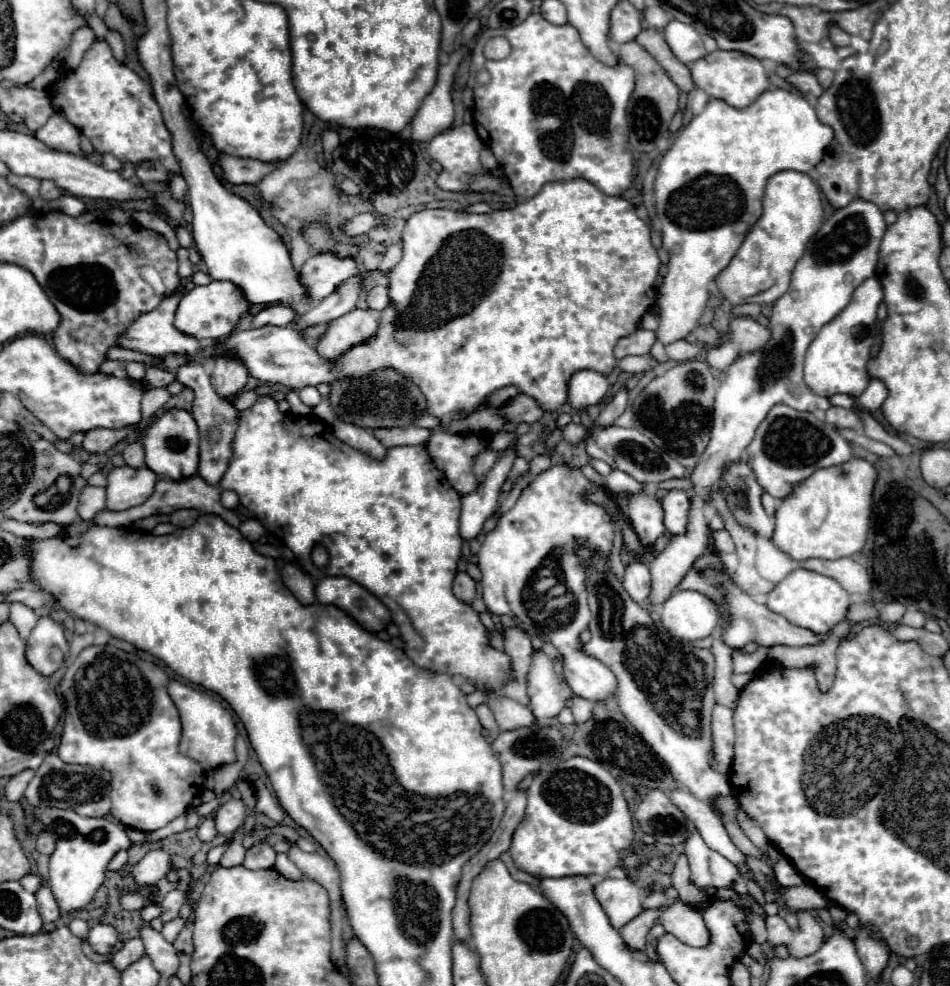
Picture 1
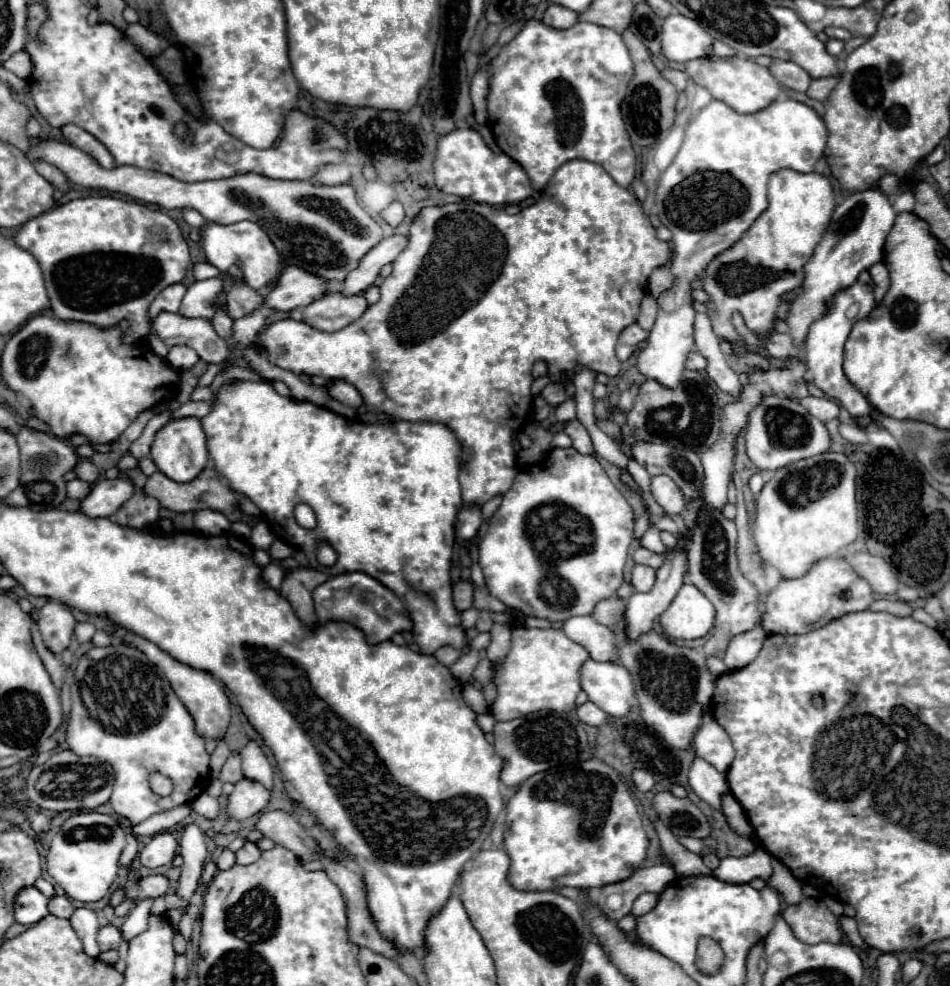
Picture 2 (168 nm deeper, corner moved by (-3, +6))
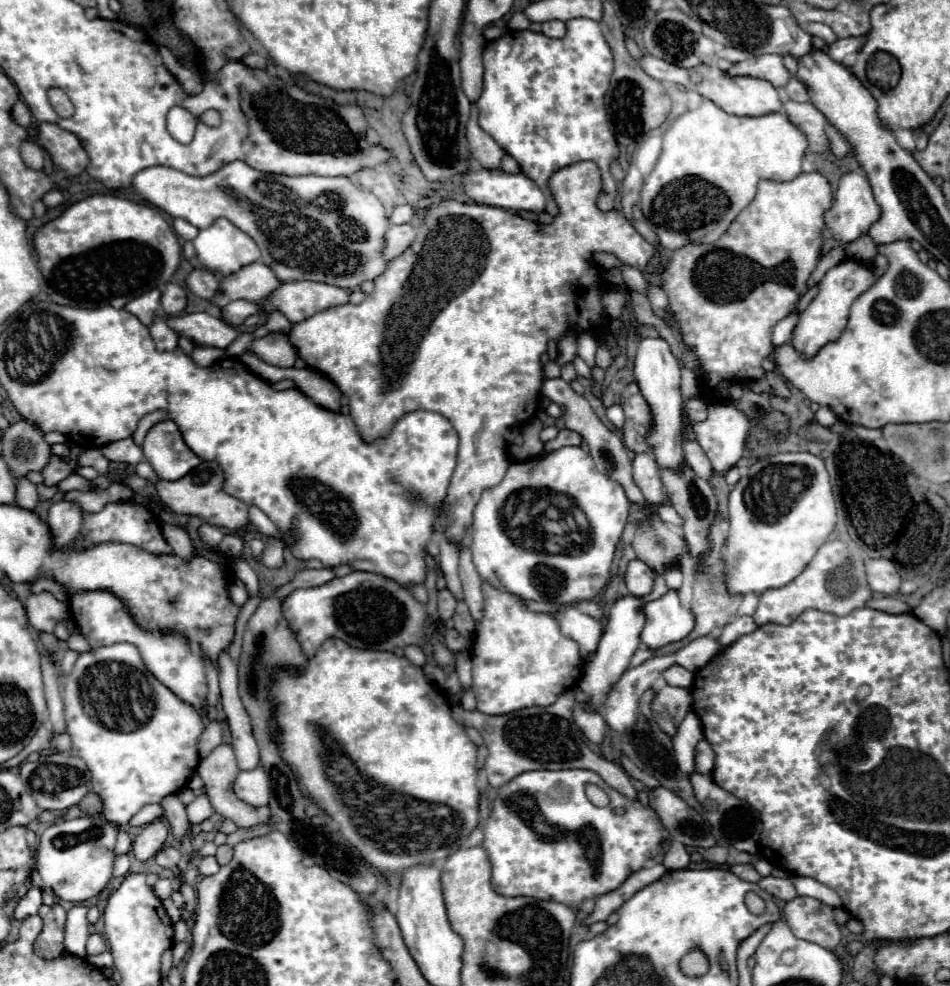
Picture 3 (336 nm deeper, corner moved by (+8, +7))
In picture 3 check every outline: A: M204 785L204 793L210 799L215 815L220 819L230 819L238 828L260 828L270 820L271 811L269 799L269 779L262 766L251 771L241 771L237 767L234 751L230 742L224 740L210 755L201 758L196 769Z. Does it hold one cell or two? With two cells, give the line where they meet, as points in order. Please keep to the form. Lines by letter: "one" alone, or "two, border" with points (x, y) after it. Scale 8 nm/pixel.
A: two, border (240, 770), (234, 777), (231, 786), (233, 792), (252, 806), (268, 806)

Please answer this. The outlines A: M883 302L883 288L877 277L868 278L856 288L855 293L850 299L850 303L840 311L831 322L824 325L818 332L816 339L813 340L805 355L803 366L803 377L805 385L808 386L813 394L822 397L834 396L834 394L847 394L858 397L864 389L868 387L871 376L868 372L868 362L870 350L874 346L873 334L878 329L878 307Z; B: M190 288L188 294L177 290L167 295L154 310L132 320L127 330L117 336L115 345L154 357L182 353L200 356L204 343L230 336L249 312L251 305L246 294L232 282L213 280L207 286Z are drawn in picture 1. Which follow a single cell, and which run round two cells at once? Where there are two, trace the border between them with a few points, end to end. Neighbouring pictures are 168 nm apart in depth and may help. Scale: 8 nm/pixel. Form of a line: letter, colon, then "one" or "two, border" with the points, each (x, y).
A: one
B: two, border (182, 294), (176, 306), (173, 325), (181, 332), (192, 335), (204, 342)

